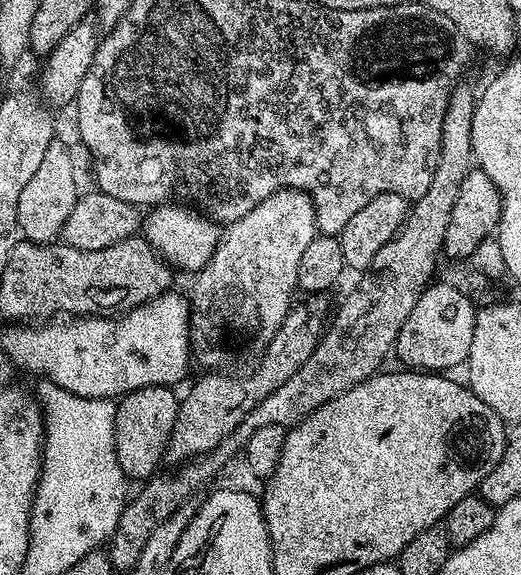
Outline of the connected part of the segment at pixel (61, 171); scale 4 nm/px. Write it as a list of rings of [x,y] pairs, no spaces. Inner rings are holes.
[[[52,141],[49,151],[45,151],[41,158],[41,167],[37,167],[37,175],[25,183],[21,199],[17,199],[18,232],[26,240],[36,241],[39,245],[54,242],[62,234],[65,219],[69,219],[81,196],[79,181],[75,178],[75,161],[61,141]]]

